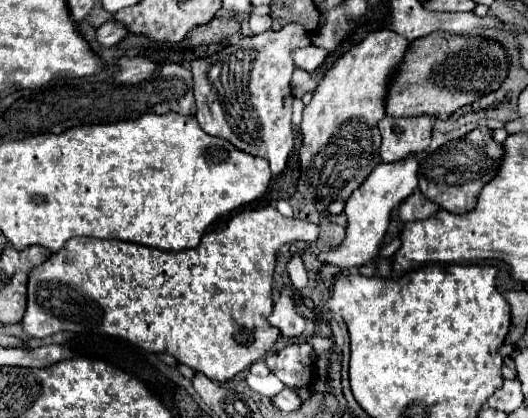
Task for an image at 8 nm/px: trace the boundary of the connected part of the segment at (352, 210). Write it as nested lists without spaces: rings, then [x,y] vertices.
[[[416,157],[404,159],[402,163],[380,163],[370,173],[370,179],[366,179],[366,183],[362,183],[362,187],[358,187],[358,191],[350,195],[344,207],[344,213],[348,217],[346,239],[336,249],[318,255],[318,261],[322,263],[320,267],[322,275],[338,275],[342,267],[360,267],[360,263],[366,265],[378,257],[380,245],[391,222],[394,205],[404,201],[418,185],[416,171],[418,171]]]

